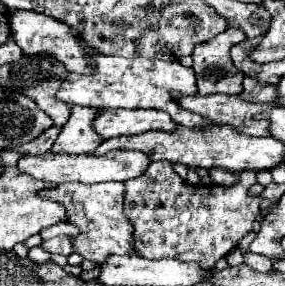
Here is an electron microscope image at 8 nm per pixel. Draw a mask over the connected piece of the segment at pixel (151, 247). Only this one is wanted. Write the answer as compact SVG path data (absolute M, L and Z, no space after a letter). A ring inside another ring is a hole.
M151 163L139 179L123 183L125 215L131 219L135 229L133 253L145 259L195 261L203 269L213 269L221 257L239 245L259 217L259 205L263 199L249 195L249 187L253 183L255 171L241 171L239 183L231 187L189 185L173 171L171 163Z

